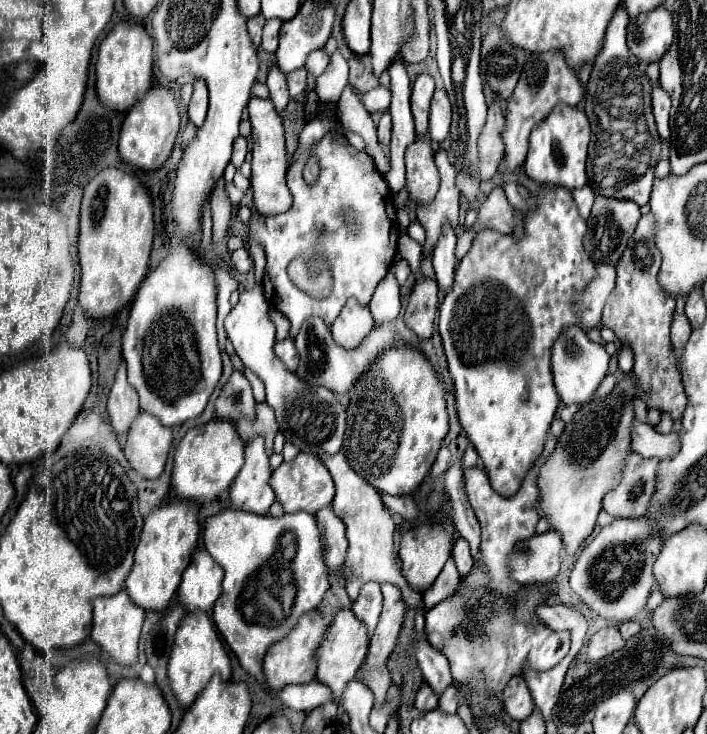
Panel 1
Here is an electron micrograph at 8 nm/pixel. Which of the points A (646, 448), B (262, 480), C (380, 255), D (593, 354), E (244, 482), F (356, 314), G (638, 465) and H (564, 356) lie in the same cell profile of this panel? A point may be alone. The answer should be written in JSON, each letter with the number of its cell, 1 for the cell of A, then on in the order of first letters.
{"A":1,"B":2,"C":3,"D":4,"E":2,"F":5,"G":6,"H":4}

